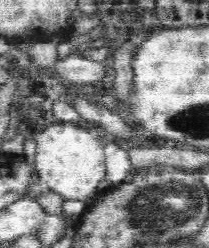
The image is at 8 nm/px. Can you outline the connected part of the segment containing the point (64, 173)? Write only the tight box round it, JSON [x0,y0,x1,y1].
[35,122,106,201]

